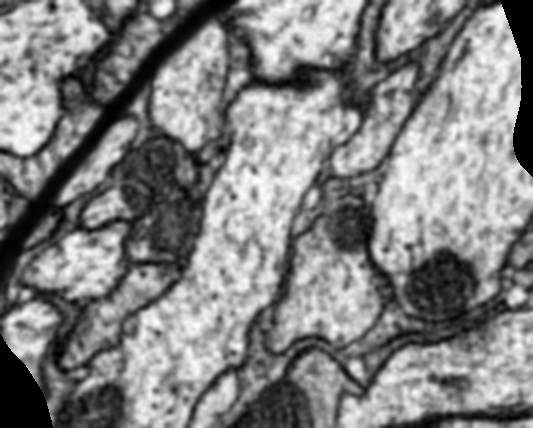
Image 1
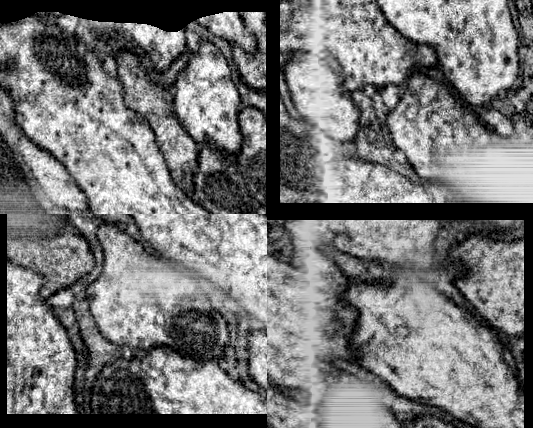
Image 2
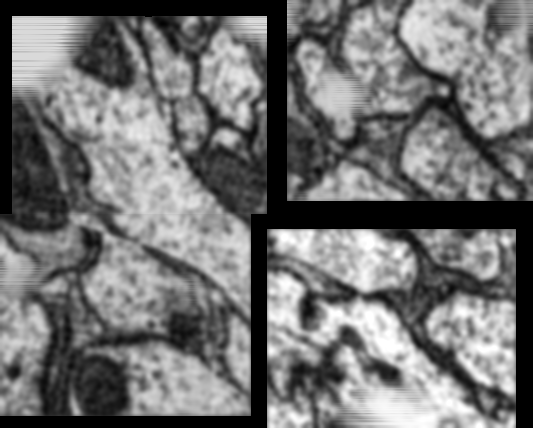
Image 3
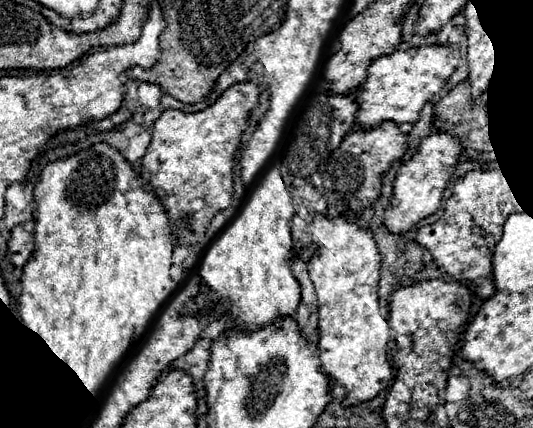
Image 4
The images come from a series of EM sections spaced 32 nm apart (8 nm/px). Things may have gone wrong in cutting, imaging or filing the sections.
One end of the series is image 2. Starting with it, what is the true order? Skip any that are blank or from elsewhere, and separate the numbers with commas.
2, 1, 3, 4

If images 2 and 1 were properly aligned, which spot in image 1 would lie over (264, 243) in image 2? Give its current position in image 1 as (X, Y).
(241, 174)

